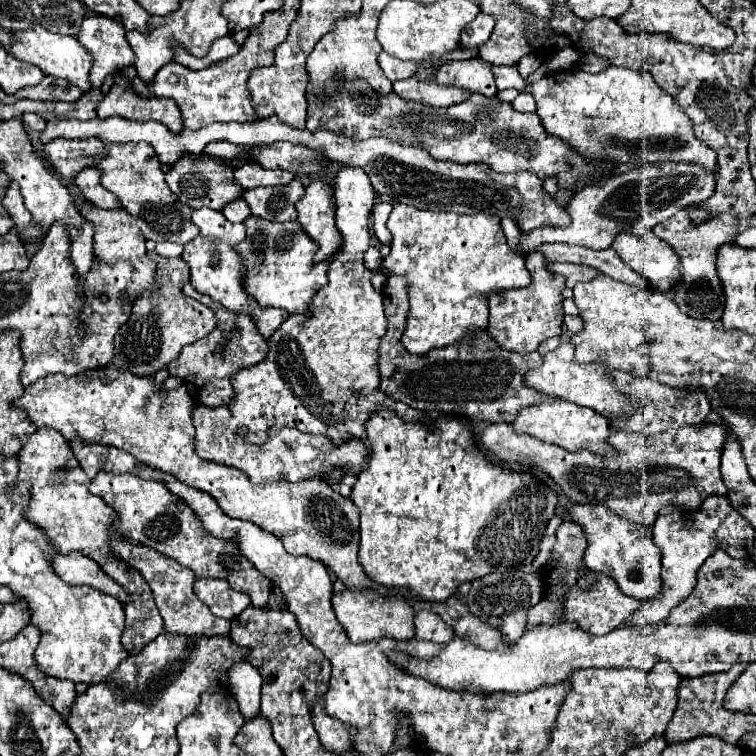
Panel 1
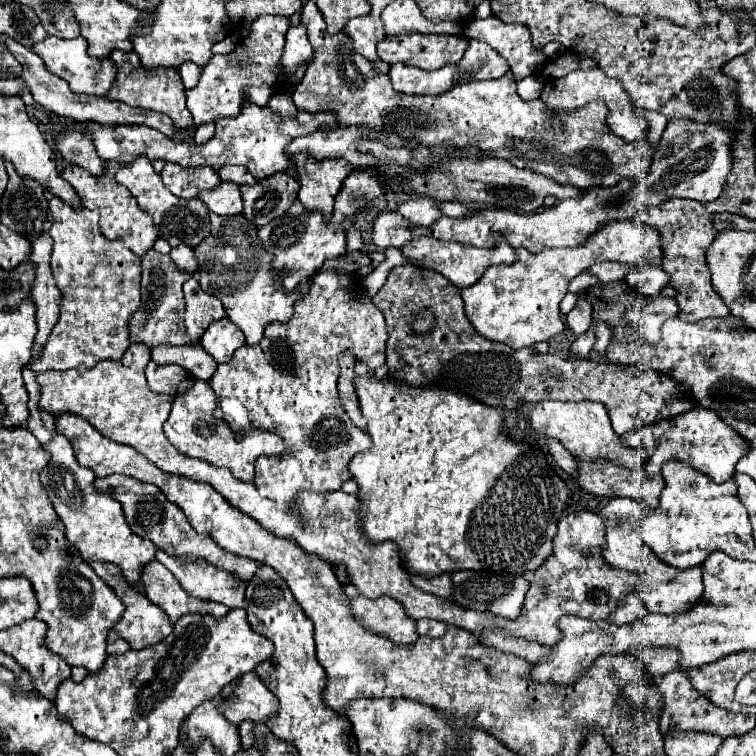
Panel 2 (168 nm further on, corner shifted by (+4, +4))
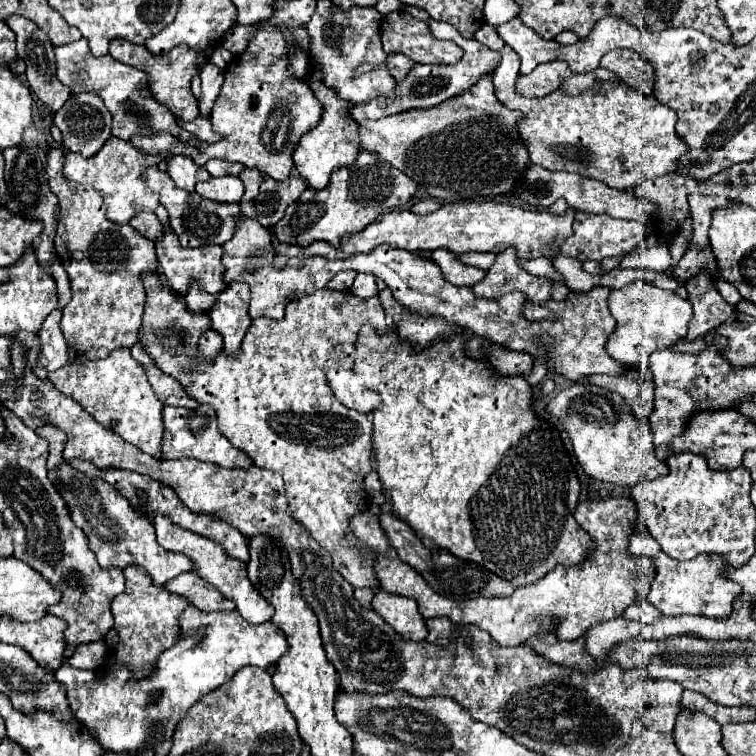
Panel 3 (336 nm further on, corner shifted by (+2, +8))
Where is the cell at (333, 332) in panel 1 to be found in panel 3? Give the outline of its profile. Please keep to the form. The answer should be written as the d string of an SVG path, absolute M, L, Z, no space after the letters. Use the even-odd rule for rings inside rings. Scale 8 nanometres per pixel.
M143 272L143 284L147 290L147 308L143 316L141 344L147 348L155 364L181 382L185 392L199 404L209 404L219 418L219 430L223 436L239 450L247 452L253 464L281 472L285 478L285 490L289 498L289 508L293 518L301 522L309 534L327 550L333 558L333 568L353 586L353 588L379 588L373 564L375 556L365 548L359 548L359 540L349 528L349 520L363 512L367 504L367 492L363 478L373 470L371 466L371 432L373 424L369 416L345 408L331 396L331 388L325 384L323 366L329 358L331 348L337 344L353 344L363 324L373 324L379 334L387 330L385 310L377 296L369 300L359 300L351 290L333 292L319 290L309 296L301 296L287 304L283 320L255 318L241 342L239 352L233 356L219 352L211 362L197 358L197 334L211 326L209 314L193 314L185 298L167 290L161 282L159 272Z

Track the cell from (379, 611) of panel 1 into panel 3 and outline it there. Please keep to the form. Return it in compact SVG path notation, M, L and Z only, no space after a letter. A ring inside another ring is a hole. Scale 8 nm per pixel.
M379 590L373 598L373 610L405 640L425 640L427 624L419 614L415 600Z

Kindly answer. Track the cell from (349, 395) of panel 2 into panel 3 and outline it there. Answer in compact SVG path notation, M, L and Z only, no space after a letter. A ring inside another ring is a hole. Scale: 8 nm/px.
M341 346L345 358L343 360L329 360L325 364L325 378L327 384L331 386L335 398L343 402L347 408L353 408L361 414L373 412L379 404L381 398L377 392L365 388L363 384L357 382L355 378L355 346Z

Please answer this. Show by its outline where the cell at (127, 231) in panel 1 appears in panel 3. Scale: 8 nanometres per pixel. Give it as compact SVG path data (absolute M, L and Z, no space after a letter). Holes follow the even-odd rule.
M111 136L107 144L103 144L103 148L91 158L83 158L77 152L69 152L65 156L63 172L65 172L65 178L71 182L97 188L103 194L107 218L115 224L127 224L137 212L143 212L143 210L153 212L157 208L159 198L145 182L145 168L157 166L159 162L165 162L169 158L171 154L145 154L143 150L135 148L131 142Z

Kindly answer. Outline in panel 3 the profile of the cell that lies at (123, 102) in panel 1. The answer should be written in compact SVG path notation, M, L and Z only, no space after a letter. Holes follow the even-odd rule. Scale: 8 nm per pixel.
M115 38L115 40L111 40L109 54L119 62L125 62L129 66L135 66L135 68L147 72L151 76L151 94L153 94L153 98L159 100L161 104L165 104L177 118L189 122L189 120L195 120L199 116L197 100L191 92L191 80L193 80L195 74L201 72L199 64L205 66L209 62L209 56L207 56L205 50L197 52L193 48L179 46L179 48L173 48L171 52L167 52L167 54L151 54L145 46L135 46L129 40Z

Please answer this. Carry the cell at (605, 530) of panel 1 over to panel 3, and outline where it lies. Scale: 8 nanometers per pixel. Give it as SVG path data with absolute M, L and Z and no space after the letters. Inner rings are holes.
M641 522L635 532L631 534L631 544L629 544L631 554L639 556L651 556L655 558L657 566L657 576L653 580L653 588L649 592L649 602L665 616L681 616L681 614L703 614L709 618L729 618L733 600L739 596L741 586L735 584L733 580L727 578L729 564L721 554L699 554L697 558L689 562L679 562L671 556L667 556L657 540L651 536L649 528Z

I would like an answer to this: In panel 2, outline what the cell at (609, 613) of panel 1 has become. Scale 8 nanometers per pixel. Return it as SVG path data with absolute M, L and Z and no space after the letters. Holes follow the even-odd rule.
M631 590L629 594L625 594L619 604L617 604L617 610L607 618L607 622L611 624L629 624L641 616L647 614L647 608L641 604L641 598Z

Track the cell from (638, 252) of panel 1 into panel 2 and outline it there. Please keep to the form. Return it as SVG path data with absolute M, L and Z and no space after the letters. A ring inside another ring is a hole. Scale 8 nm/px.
M613 222L605 224L593 240L577 248L543 248L539 254L531 254L525 248L517 250L517 262L511 266L489 268L473 288L461 290L465 302L465 314L481 336L503 342L513 350L533 346L541 340L551 340L561 334L565 324L561 320L559 302L565 298L567 284L595 262L623 262L623 264L661 264L663 246L661 234L645 224L637 222Z

